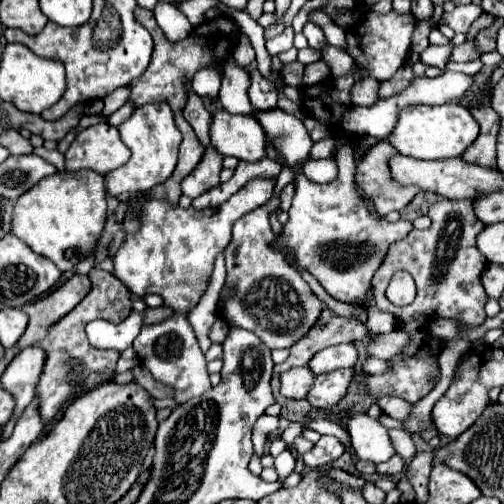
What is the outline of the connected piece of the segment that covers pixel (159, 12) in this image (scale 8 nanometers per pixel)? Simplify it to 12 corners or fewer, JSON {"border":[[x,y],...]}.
{"border":[[156,3],[154,17],[170,41],[184,39],[192,25],[170,3]]}

